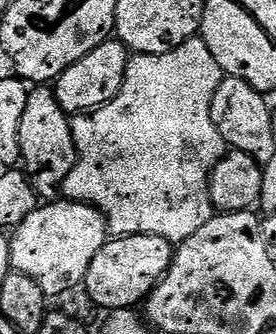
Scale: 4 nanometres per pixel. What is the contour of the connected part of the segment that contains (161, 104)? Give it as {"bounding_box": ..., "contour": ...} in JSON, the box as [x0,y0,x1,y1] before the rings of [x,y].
{"bounding_box":[63,38,227,238],"contour":[[[194,38],[175,50],[158,56],[130,55],[127,74],[119,94],[102,108],[72,117],[77,164],[67,174],[63,192],[68,199],[97,208],[109,223],[110,233],[155,234],[184,238],[195,234],[215,214],[209,197],[209,175],[227,151],[224,138],[215,130],[211,102],[223,73],[207,50],[205,41]]]}

